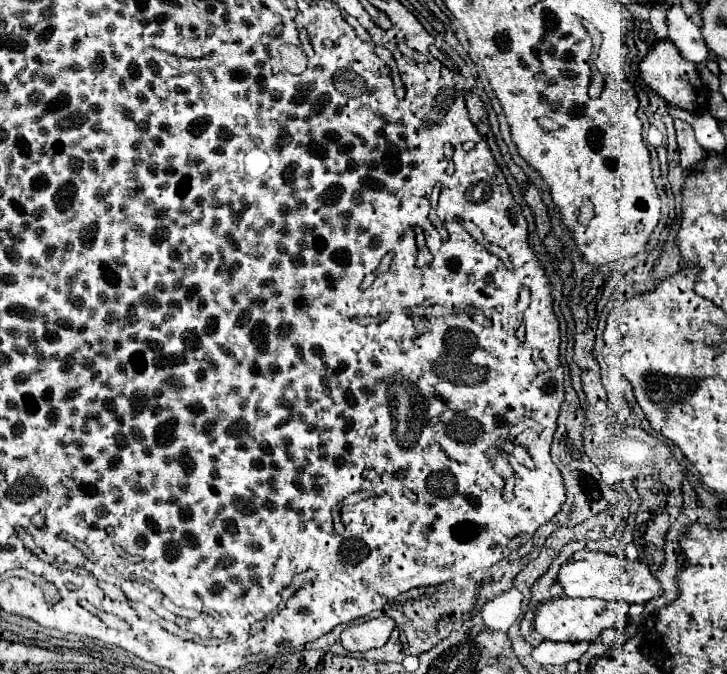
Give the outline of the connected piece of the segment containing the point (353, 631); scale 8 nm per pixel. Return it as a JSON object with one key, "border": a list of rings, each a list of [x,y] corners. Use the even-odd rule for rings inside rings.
{"border":[[[386,615],[350,625],[342,631],[342,647],[346,651],[368,651],[382,647],[390,639],[394,627],[396,627],[394,619]]]}

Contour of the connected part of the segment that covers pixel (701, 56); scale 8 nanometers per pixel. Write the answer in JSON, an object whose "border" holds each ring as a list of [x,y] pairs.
{"border":[[[674,5],[668,11],[668,39],[676,45],[680,55],[692,63],[702,63],[708,57],[700,27],[692,23],[680,5]]]}

